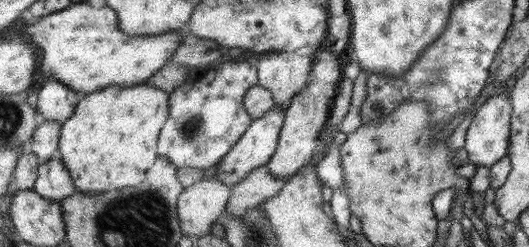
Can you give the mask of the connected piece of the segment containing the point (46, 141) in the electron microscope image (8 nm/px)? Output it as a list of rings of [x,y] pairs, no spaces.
[[[45,120],[32,133],[32,139],[30,139],[30,144],[28,144],[28,151],[38,157],[39,166],[48,160],[56,158],[61,126],[60,123]]]

